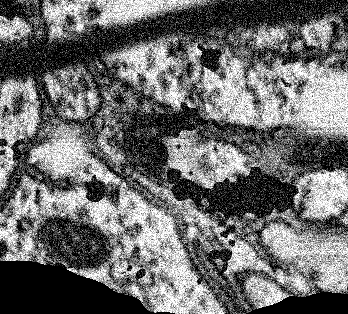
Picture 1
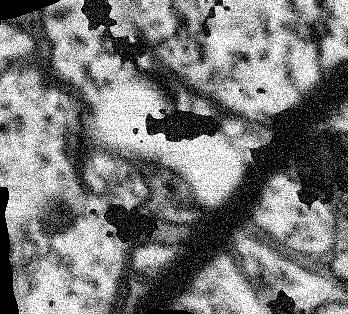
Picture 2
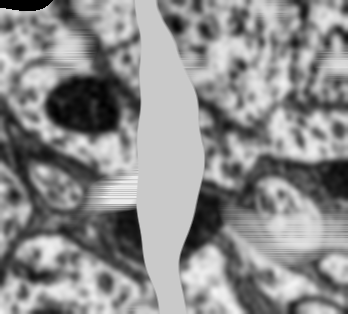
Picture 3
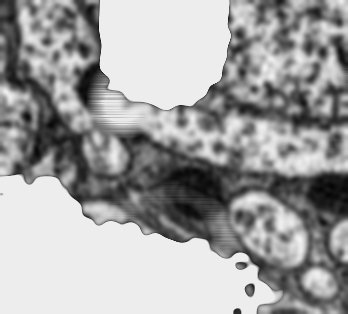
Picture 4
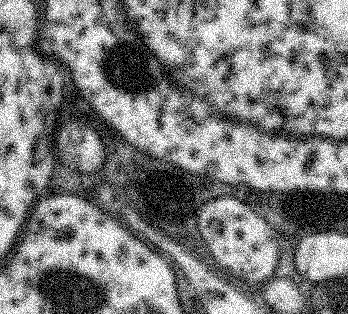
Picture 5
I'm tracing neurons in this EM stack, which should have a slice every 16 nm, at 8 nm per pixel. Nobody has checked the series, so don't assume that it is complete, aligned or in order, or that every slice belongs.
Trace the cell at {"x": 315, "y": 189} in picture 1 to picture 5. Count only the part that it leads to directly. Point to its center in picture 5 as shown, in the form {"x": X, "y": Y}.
{"x": 322, "y": 257}

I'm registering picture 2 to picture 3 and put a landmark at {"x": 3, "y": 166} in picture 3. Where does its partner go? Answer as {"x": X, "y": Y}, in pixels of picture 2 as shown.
{"x": 61, "y": 159}

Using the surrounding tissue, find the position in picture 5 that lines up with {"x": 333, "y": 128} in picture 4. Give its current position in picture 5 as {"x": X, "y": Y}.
{"x": 311, "y": 143}

